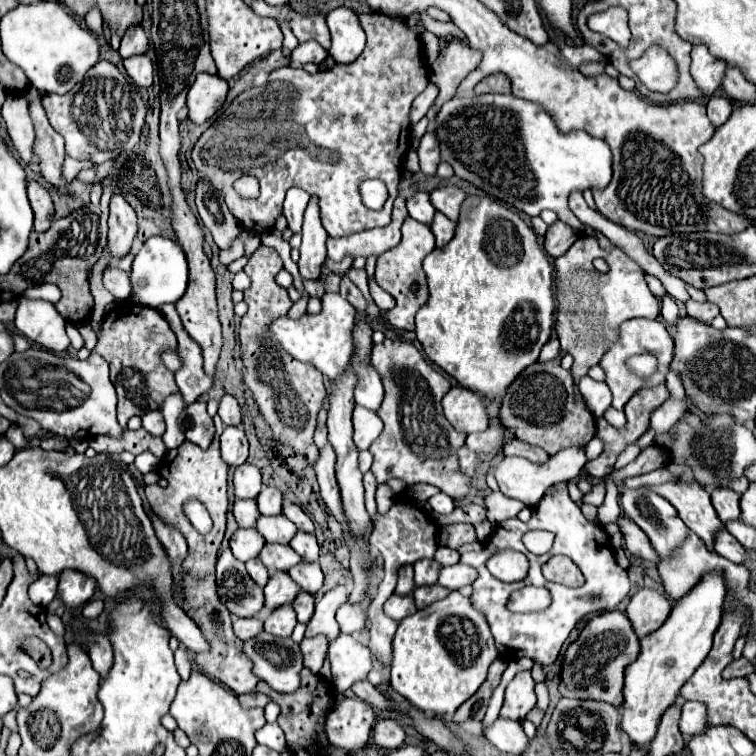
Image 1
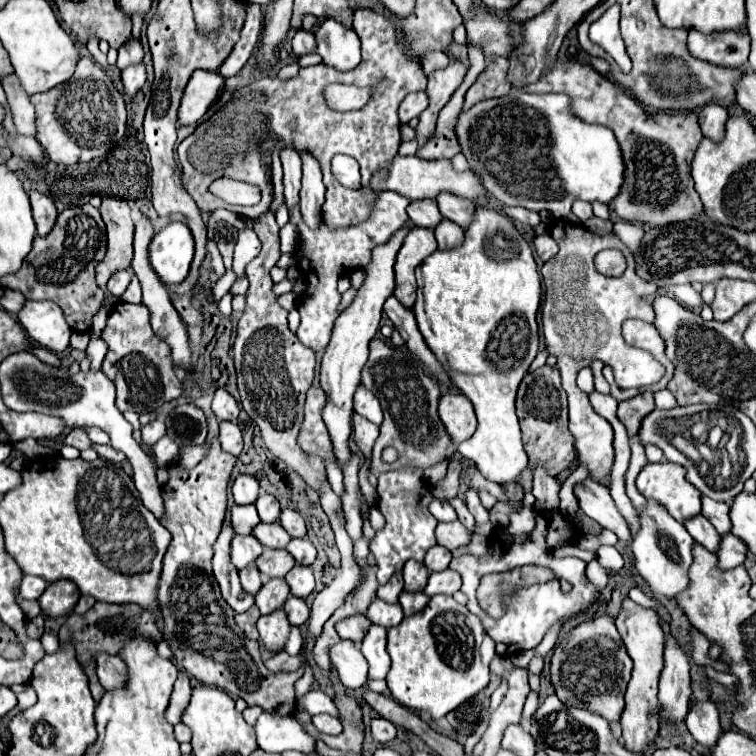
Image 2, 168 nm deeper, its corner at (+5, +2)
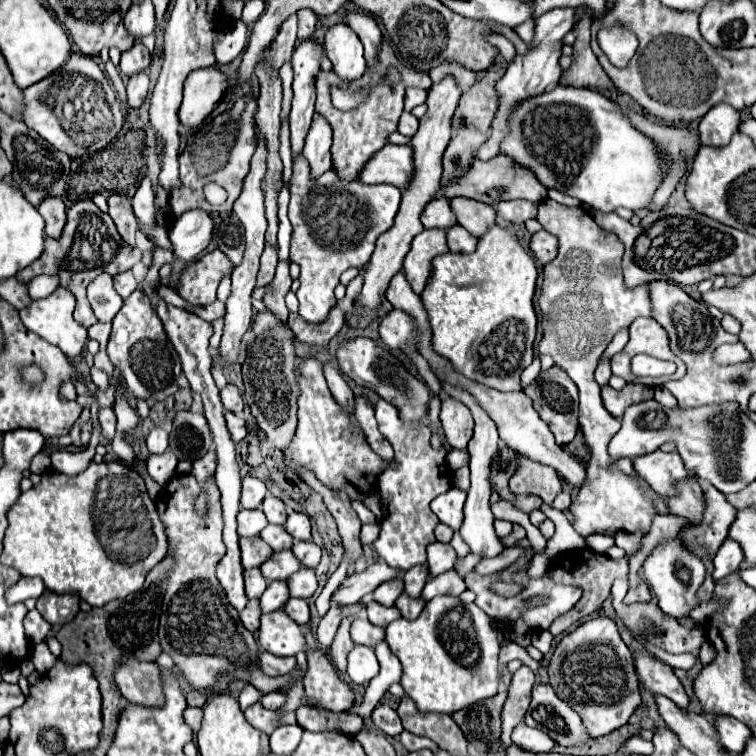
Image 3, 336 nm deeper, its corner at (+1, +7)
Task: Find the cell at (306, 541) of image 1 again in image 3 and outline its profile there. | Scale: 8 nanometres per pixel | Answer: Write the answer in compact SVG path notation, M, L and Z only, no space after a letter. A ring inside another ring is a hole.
M307 540L307 542L295 542L291 550L293 550L293 554L297 556L297 560L299 560L303 566L315 568L315 566L319 564L321 548L319 548L315 542L311 542L311 540Z

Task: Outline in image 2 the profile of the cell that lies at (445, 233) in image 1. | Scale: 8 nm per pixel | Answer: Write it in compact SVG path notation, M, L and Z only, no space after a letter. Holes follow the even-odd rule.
M443 219L435 227L435 237L437 237L439 249L453 249L453 247L461 245L461 241L463 241L463 229L459 225L455 225L453 221Z

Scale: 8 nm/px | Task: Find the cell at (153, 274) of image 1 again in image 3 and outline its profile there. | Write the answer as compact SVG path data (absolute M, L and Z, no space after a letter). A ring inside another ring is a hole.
M193 208L183 212L173 226L169 228L169 240L173 244L173 252L183 262L191 262L197 258L213 238L213 218L209 212L201 208Z

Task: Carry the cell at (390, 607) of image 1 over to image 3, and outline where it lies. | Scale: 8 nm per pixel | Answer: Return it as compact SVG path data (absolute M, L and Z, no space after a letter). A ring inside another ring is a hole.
M369 602L369 604L367 604L367 616L369 616L369 622L371 622L371 624L385 628L385 626L389 626L393 620L401 618L401 612L399 612L397 608L393 608L393 606L391 606L391 608L385 608L385 606L377 604L377 602Z

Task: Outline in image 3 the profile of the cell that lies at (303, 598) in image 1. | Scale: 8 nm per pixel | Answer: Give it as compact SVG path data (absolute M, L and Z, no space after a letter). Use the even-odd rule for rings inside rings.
M289 598L289 602L285 604L283 610L285 610L285 612L289 614L289 618L293 618L297 624L301 624L301 626L309 624L309 604L307 604L307 600Z

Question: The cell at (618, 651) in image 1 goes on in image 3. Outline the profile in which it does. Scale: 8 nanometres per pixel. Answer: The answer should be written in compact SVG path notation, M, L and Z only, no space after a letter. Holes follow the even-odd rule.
M601 616L581 624L557 644L549 664L549 684L561 700L575 708L587 734L593 738L625 726L641 704L631 650L621 640L617 624Z

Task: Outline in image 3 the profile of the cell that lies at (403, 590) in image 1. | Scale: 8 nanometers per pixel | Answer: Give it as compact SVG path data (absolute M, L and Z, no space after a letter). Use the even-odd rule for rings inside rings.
M395 578L389 582L383 582L375 592L373 592L373 600L383 604L383 606L393 606L397 596L403 592L403 580Z

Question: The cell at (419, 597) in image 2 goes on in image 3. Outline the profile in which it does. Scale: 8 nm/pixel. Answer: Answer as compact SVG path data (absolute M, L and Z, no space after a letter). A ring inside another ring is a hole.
M401 594L395 600L395 608L399 608L401 616L407 618L407 620L415 620L421 614L423 606L425 606L425 600L421 600L421 598L409 598L407 594Z

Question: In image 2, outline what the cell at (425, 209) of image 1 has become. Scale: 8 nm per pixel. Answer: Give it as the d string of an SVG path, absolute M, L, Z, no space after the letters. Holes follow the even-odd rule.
M419 199L419 201L411 201L409 207L407 207L407 215L409 219L413 221L413 225L417 227L437 227L437 223L443 219L437 205L435 205L435 199Z

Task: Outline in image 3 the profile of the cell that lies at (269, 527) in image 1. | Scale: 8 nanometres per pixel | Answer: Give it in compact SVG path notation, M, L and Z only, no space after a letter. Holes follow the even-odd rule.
M269 524L261 532L261 538L273 548L273 552L281 552L281 550L287 550L287 548L293 546L293 538L285 530L285 526L273 526L273 524Z

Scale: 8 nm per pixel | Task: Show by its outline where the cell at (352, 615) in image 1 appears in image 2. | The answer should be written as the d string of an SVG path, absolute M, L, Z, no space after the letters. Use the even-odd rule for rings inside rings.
M351 615L351 617L337 621L335 629L337 629L341 639L351 639L355 643L361 643L369 625L371 625L371 621L367 615Z

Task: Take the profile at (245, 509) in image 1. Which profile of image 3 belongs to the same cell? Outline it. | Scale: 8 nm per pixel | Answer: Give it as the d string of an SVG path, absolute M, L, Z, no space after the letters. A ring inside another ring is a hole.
M261 508L257 510L241 510L237 514L237 522L239 522L239 536L259 536L261 530L267 526L267 518L263 514Z

